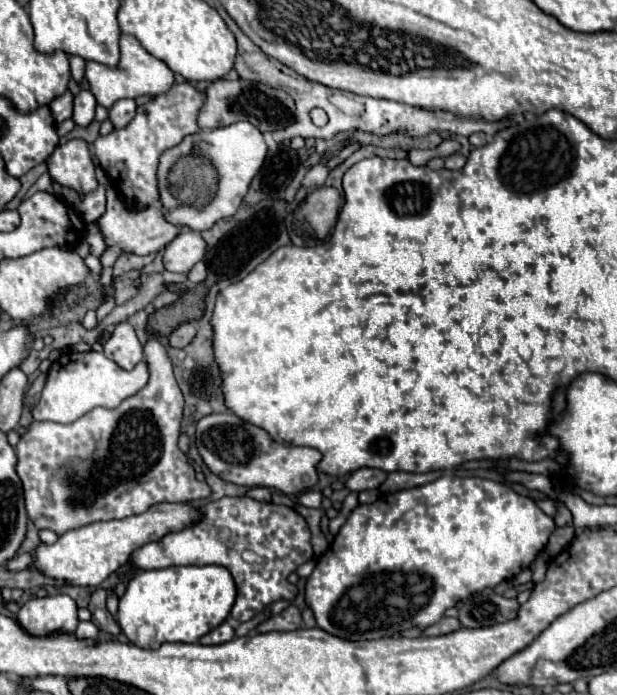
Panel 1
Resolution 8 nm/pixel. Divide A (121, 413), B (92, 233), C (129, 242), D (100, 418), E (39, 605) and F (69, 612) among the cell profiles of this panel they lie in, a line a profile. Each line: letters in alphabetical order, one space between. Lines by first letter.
A D
B
C
E F

